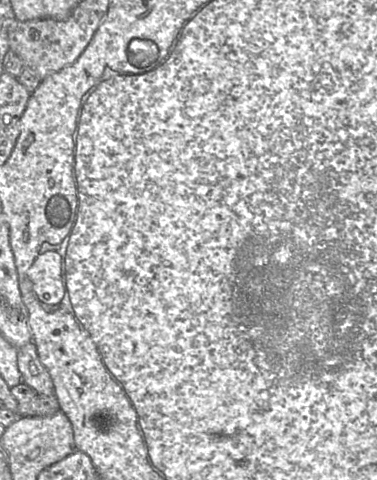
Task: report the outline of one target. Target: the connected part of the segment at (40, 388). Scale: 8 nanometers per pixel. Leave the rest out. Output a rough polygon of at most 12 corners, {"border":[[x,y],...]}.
{"border":[[33,341],[18,349],[22,382],[53,395],[53,380]]}

